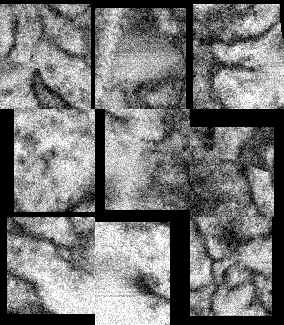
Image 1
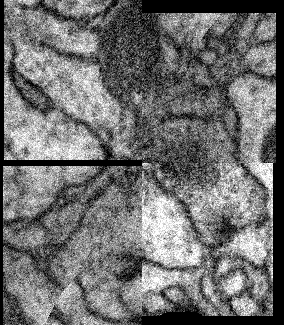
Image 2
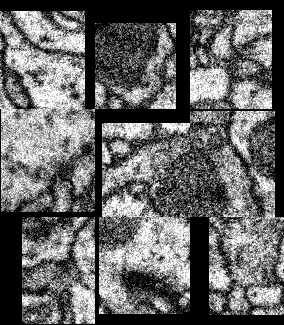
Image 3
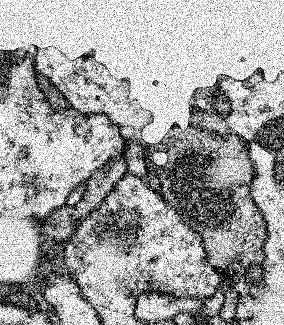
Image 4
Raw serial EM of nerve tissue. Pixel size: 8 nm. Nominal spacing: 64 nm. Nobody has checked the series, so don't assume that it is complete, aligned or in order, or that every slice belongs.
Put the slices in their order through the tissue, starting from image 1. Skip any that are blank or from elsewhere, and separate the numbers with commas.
1, 2, 4, 3

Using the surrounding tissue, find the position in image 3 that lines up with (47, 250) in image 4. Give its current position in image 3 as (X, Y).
(57, 241)

